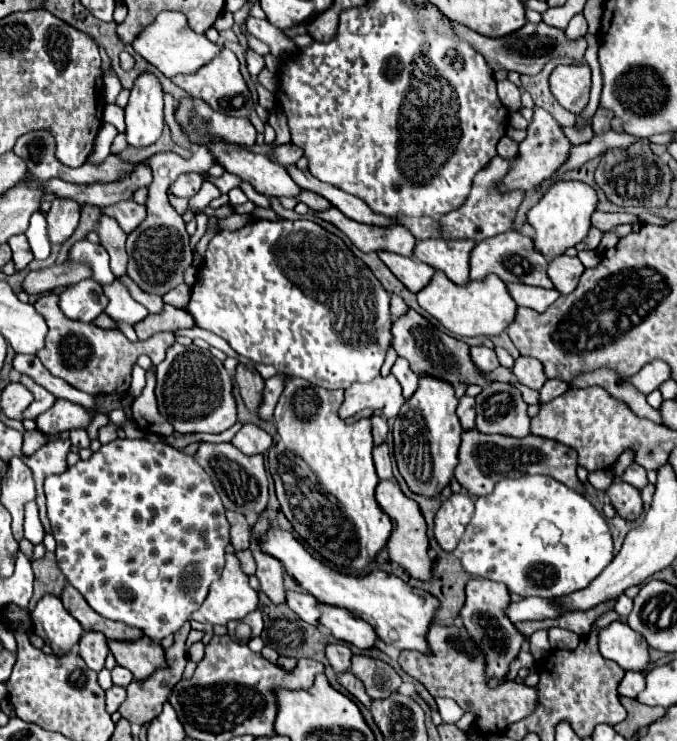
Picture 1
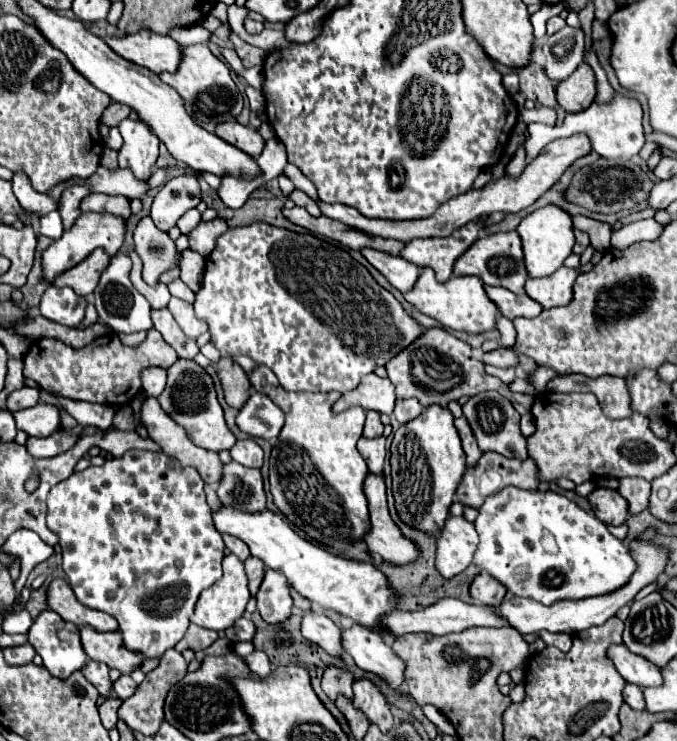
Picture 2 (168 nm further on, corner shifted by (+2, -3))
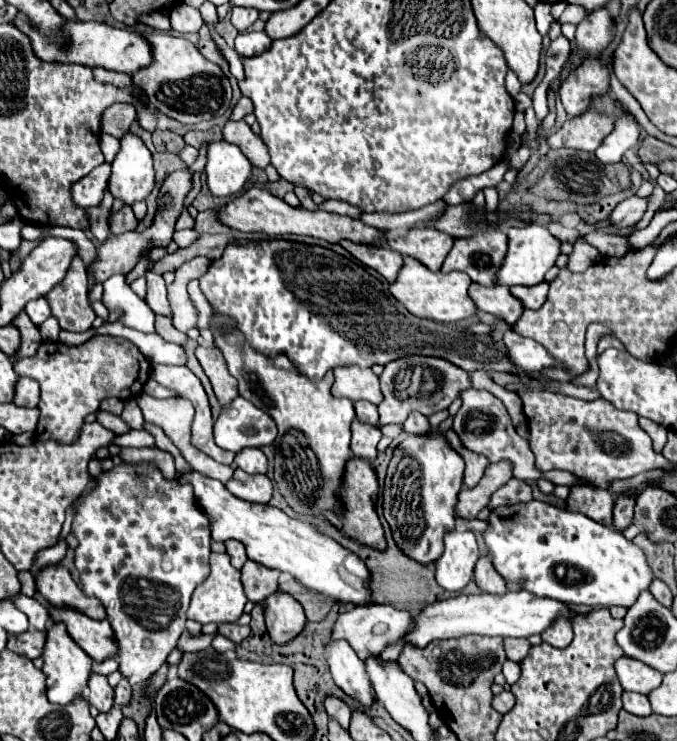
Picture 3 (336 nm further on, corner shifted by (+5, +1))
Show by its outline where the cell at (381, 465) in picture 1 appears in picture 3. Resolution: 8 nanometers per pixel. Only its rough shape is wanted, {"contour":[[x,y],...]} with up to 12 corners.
{"contour":[[352,423],[352,453],[374,461],[382,433],[378,427]]}

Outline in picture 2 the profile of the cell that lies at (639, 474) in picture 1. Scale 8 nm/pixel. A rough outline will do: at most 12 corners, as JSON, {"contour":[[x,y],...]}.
{"contour":[[639,477],[621,479],[619,495],[629,513],[647,509],[651,483]]}

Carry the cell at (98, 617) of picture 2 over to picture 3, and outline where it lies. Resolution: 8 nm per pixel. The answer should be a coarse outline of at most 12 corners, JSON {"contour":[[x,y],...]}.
{"contour":[[44,567],[36,587],[50,607],[98,621],[104,605],[86,597],[64,567]]}

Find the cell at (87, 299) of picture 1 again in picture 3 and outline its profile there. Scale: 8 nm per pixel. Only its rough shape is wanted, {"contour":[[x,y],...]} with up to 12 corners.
{"contour":[[46,297],[34,299],[24,307],[34,325],[52,315]]}

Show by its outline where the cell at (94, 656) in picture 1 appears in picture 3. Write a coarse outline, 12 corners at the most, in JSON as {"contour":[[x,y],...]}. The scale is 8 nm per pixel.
{"contour":[[92,673],[88,699],[98,711],[114,705],[106,675]]}

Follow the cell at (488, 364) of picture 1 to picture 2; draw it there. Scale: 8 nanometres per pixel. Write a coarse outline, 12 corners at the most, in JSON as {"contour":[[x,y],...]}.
{"contour":[[515,349],[485,353],[483,363],[507,369],[517,367]]}

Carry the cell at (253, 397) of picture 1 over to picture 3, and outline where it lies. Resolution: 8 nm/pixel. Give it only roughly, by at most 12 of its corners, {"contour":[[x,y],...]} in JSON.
{"contour":[[198,347],[196,357],[220,405],[238,397],[218,347]]}

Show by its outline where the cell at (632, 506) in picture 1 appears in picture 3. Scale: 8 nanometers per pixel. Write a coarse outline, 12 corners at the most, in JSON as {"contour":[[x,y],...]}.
{"contour":[[576,485],[566,501],[612,527],[614,497],[608,489]]}

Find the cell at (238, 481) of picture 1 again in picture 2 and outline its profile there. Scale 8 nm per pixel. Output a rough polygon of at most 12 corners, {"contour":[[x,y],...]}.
{"contour":[[223,465],[223,505],[263,511],[261,471]]}

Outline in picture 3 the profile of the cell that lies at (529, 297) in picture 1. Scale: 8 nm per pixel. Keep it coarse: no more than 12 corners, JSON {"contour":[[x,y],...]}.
{"contour":[[472,283],[468,295],[480,311],[508,325],[524,313],[510,287]]}

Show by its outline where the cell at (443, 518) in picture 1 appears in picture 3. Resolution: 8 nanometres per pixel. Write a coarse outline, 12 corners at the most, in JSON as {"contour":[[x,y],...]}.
{"contour":[[452,529],[436,559],[436,581],[460,591],[480,557],[472,531]]}

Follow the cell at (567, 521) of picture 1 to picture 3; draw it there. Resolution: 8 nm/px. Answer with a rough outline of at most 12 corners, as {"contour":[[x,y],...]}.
{"contour":[[546,501],[490,511],[506,583],[630,607],[654,579],[640,547]]}

